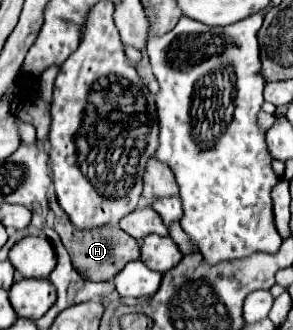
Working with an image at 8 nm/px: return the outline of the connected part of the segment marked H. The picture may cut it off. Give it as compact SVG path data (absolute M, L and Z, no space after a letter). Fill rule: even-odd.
M55 199L49 203L49 207L55 213L55 231L59 233L65 249L69 251L71 263L85 279L89 279L89 281L109 281L129 261L139 259L139 255L141 255L139 241L133 239L131 235L127 235L123 229L111 227L111 225L103 225L103 227L95 227L91 231L79 231L77 227L73 227L73 223L67 217L67 213L59 207L59 203Z

